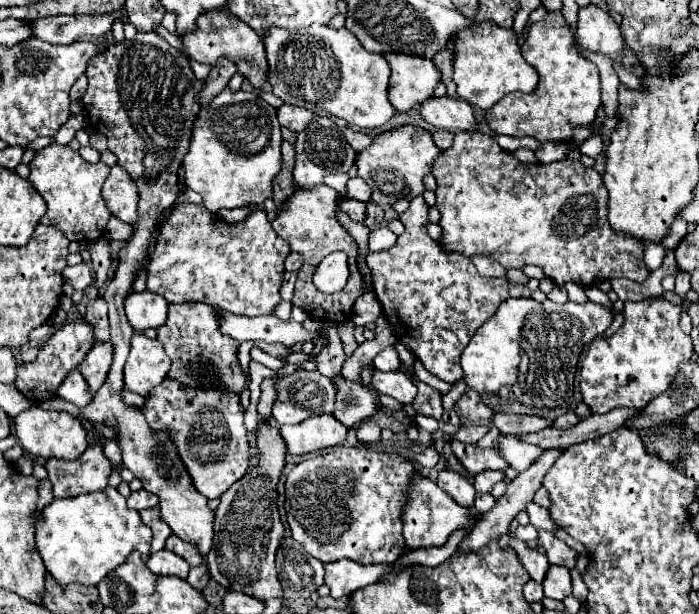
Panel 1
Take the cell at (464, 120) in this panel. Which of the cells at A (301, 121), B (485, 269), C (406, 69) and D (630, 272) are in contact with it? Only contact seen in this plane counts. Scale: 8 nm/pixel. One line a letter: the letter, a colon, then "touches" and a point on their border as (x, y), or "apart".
A: apart
B: apart
C: touches (425, 100)
D: touches (465, 130)

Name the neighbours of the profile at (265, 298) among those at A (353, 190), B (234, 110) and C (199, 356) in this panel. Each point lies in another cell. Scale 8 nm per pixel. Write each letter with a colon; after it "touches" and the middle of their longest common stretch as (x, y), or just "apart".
A: apart
B: touches (208, 210)
C: touches (194, 301)

